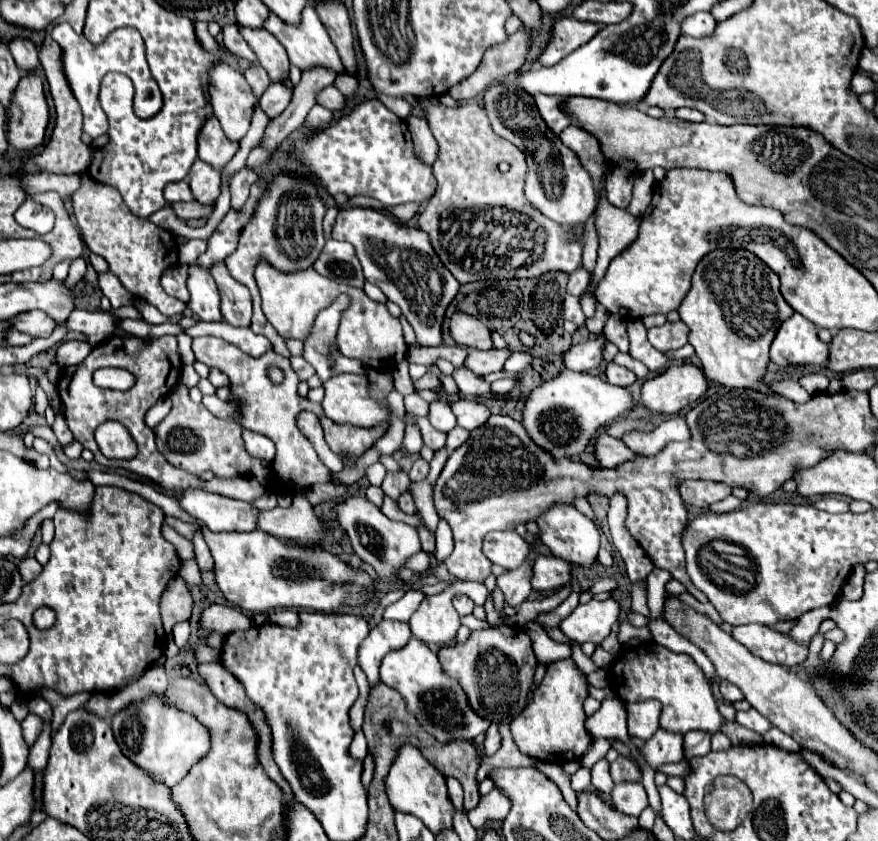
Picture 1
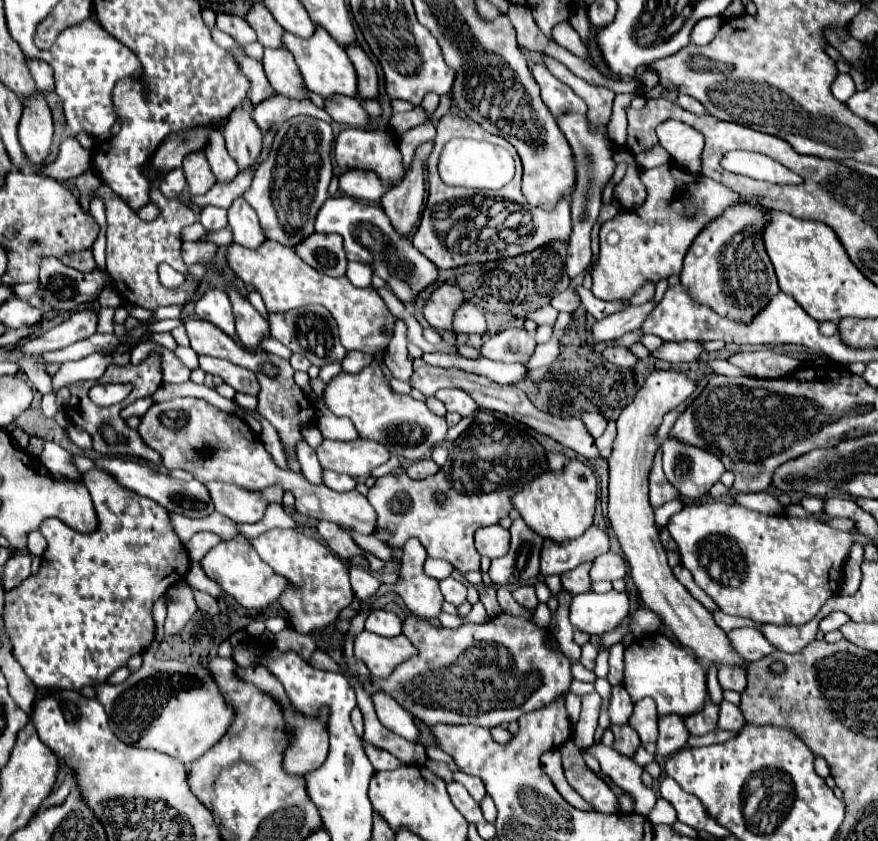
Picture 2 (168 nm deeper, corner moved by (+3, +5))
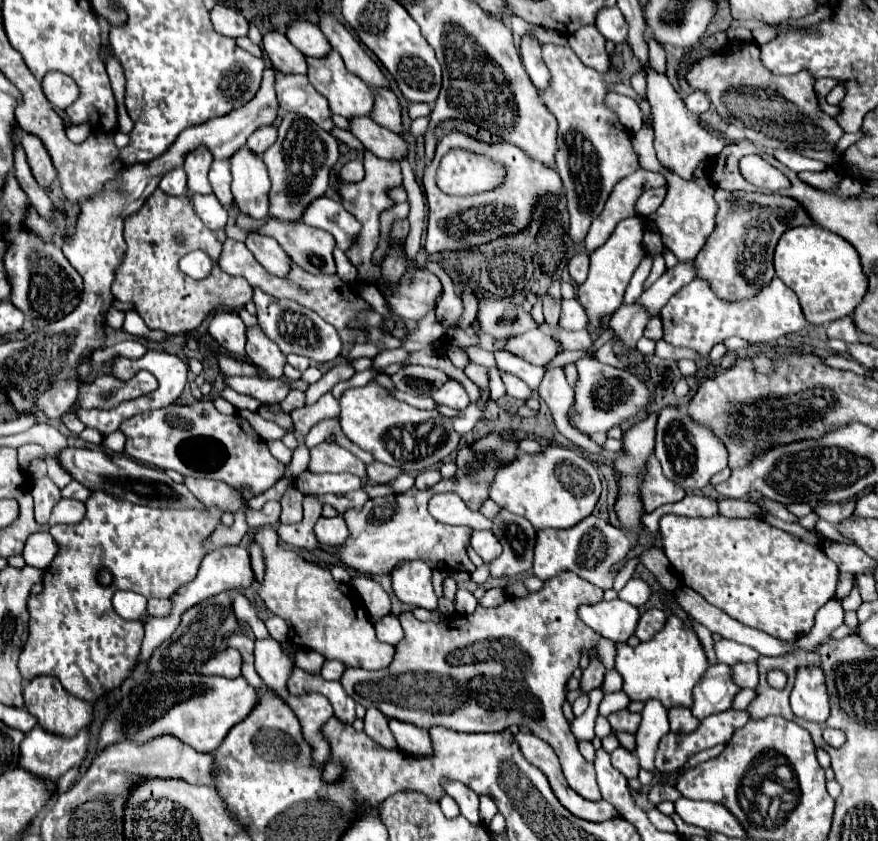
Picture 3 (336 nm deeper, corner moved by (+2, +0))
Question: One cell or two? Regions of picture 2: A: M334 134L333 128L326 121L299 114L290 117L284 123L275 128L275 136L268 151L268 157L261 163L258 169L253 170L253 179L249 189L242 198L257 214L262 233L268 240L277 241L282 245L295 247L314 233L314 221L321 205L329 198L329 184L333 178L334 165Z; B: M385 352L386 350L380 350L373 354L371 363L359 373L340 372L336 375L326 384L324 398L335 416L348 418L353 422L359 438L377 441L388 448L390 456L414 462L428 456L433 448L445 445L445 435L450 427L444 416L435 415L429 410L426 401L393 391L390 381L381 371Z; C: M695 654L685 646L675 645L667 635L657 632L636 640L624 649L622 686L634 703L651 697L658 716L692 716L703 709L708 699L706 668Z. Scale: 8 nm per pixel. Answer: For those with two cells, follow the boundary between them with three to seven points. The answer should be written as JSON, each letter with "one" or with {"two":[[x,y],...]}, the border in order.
{"A":"one","B":"one","C":"one"}

